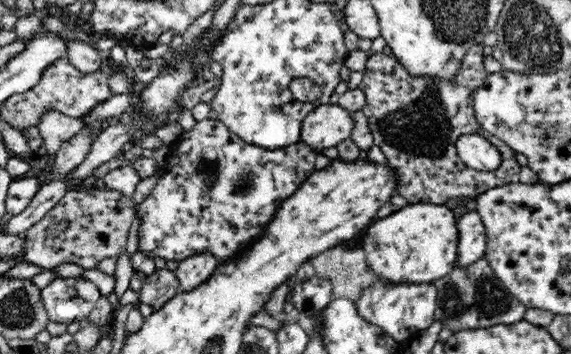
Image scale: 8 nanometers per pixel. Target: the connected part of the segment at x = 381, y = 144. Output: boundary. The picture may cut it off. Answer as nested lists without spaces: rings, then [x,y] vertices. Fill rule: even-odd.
[[[478,43],[461,61],[461,68],[456,77],[450,82],[437,81],[429,77],[411,77],[401,63],[395,64],[392,73],[381,71],[369,71],[363,75],[360,82],[361,90],[366,96],[365,106],[362,108],[363,115],[367,117],[369,129],[374,138],[374,145],[378,146],[387,159],[387,166],[393,175],[397,176],[395,193],[406,198],[409,203],[437,203],[444,204],[447,200],[458,196],[472,196],[476,198],[486,190],[493,187],[505,186],[509,183],[519,183],[519,171],[521,165],[516,159],[516,150],[503,144],[500,138],[493,138],[493,134],[485,134],[485,129],[479,124],[474,113],[474,95],[476,90],[487,80],[489,72],[484,67],[484,46]],[[466,135],[479,135],[491,144],[497,146],[501,153],[501,164],[495,171],[480,171],[469,168],[460,158],[456,151],[456,142]]]

